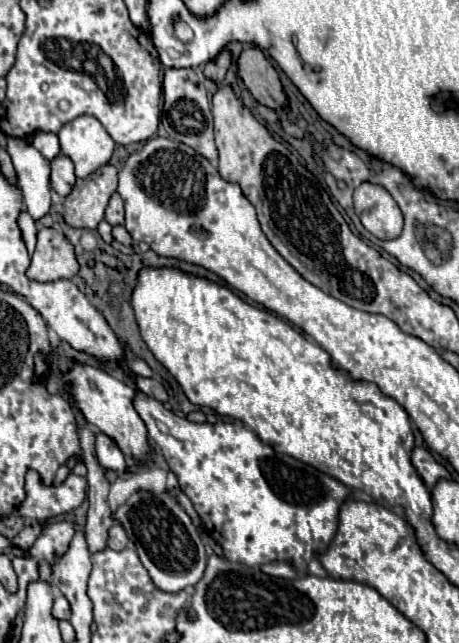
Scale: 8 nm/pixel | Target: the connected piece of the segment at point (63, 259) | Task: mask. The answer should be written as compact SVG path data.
M38 228L38 242L26 276L36 282L54 282L74 278L78 270L72 244L54 228Z

